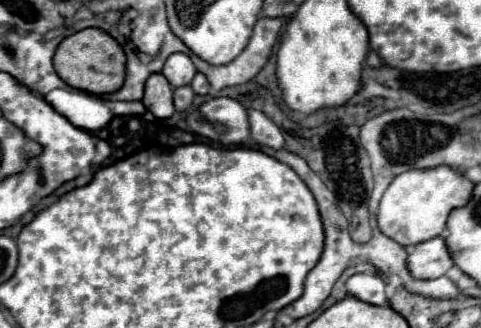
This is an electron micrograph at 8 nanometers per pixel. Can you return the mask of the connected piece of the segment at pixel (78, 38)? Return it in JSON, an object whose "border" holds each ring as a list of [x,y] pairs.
{"border":[[[85,28],[63,38],[53,56],[53,66],[59,78],[71,88],[99,96],[119,90],[125,80],[125,52],[119,42],[101,28]]]}

